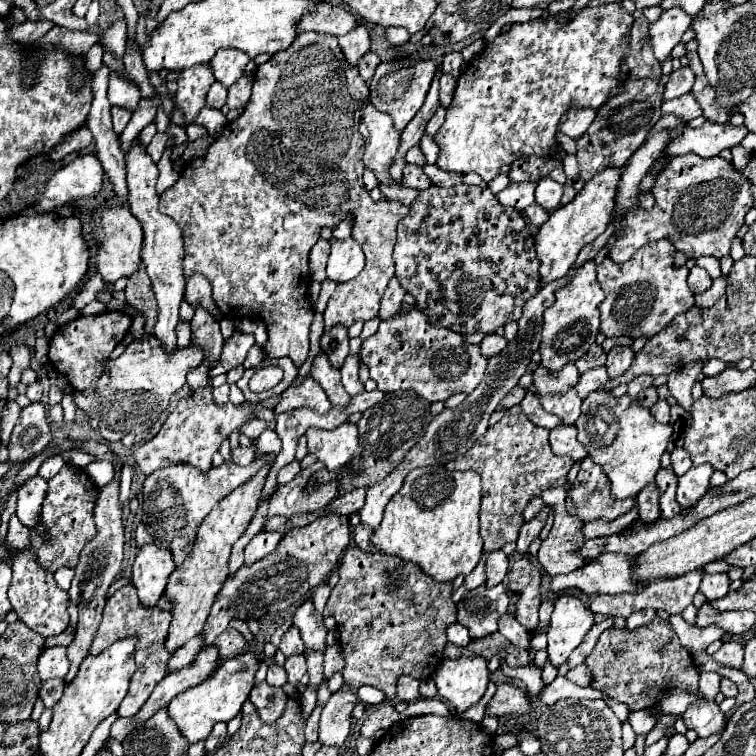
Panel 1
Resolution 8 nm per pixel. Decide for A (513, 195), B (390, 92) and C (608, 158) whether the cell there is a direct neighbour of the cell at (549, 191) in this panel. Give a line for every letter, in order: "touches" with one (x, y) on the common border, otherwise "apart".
A: touches (534, 192)
B: apart
C: apart

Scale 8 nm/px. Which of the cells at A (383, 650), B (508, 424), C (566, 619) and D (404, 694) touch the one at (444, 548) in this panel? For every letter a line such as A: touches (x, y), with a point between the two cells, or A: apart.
A: touches (416, 565)
B: touches (480, 500)
C: apart
D: apart

